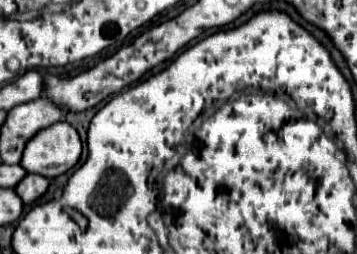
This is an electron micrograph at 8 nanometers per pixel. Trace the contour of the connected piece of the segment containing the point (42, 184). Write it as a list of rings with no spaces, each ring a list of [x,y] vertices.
[[[26,174],[20,184],[16,184],[16,194],[22,198],[24,204],[34,202],[36,198],[40,198],[48,188],[48,178],[40,176],[40,174]]]

